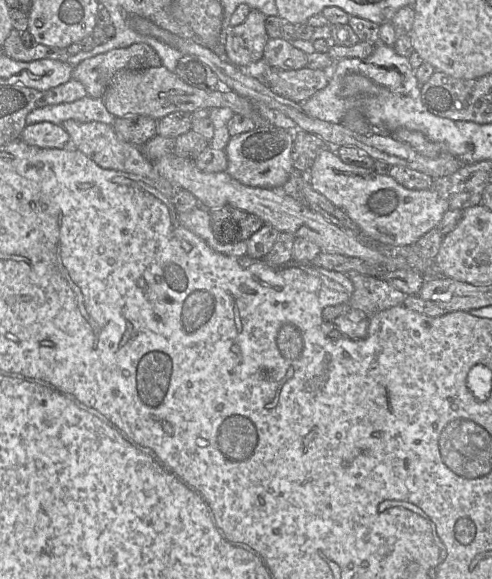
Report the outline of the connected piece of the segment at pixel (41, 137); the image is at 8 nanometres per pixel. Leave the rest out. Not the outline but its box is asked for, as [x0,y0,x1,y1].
[20,122,71,148]

